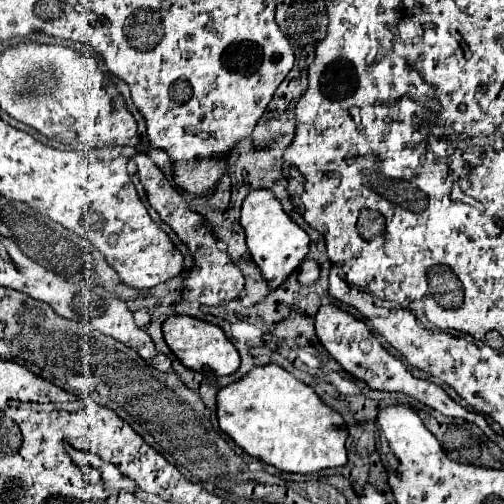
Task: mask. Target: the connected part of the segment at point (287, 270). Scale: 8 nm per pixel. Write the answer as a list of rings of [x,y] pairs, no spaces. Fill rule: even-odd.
[[[254,190],[246,196],[246,200],[242,204],[240,224],[246,230],[246,244],[252,254],[252,260],[256,262],[256,266],[262,272],[262,278],[268,282],[268,286],[272,290],[280,288],[284,284],[284,280],[306,258],[308,246],[310,246],[308,234],[286,216],[280,202],[274,198],[274,194],[270,190]]]

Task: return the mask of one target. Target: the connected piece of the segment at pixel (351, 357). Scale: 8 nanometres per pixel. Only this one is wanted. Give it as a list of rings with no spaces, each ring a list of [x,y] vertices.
[[[328,304],[328,306],[322,306],[316,314],[316,334],[322,342],[322,346],[328,350],[328,354],[342,364],[342,368],[346,372],[350,372],[354,378],[358,380],[364,380],[372,390],[386,390],[386,392],[404,392],[412,398],[416,398],[418,402],[438,410],[440,414],[444,416],[454,416],[454,418],[464,418],[466,422],[478,422],[482,432],[492,440],[492,442],[498,442],[498,434],[494,434],[494,430],[488,426],[488,422],[484,420],[482,414],[476,414],[476,412],[470,412],[466,410],[464,406],[456,404],[440,386],[436,386],[434,382],[430,380],[422,380],[422,378],[416,378],[410,374],[410,370],[404,366],[402,360],[394,358],[380,342],[378,338],[374,338],[370,334],[370,330],[366,328],[366,324],[362,320],[356,320],[354,316],[350,316],[348,312],[342,312],[340,308]]]

